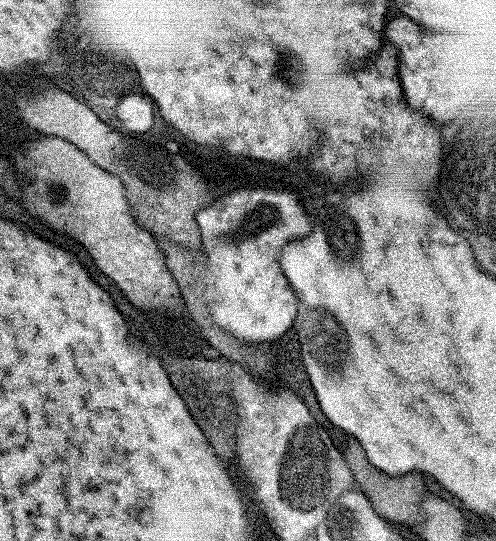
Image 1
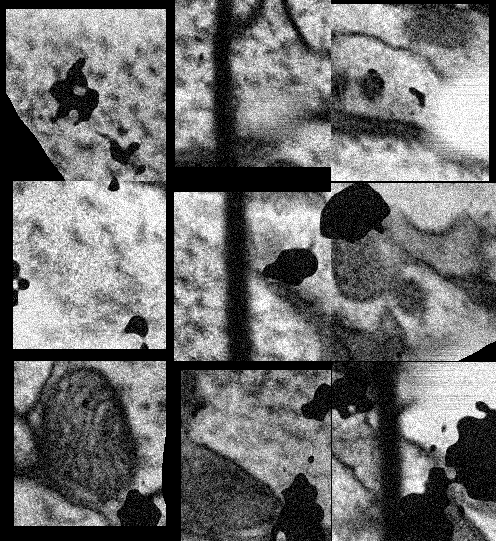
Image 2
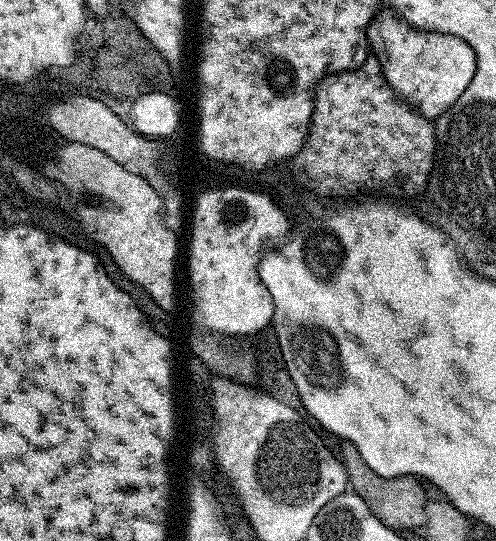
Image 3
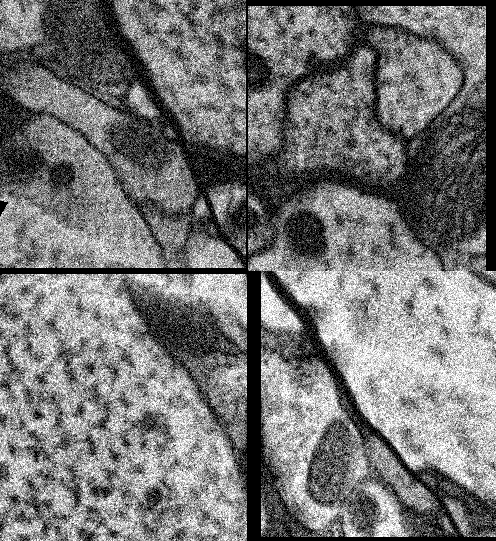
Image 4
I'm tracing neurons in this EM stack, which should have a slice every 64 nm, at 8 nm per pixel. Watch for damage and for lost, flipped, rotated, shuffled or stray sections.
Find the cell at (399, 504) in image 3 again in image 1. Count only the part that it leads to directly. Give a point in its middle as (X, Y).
(397, 498)

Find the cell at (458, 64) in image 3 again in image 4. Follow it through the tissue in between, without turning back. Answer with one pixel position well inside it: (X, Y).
(416, 81)

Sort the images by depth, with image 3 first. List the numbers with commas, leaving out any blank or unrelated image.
3, 1, 2, 4

